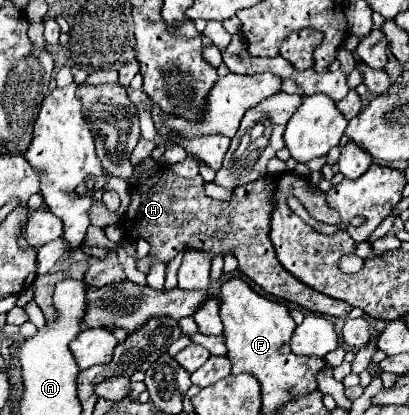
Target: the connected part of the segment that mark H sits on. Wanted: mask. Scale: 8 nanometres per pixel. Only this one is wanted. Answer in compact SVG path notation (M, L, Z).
M169 167L159 169L153 177L143 179L139 185L131 189L131 203L121 217L121 227L125 231L125 239L137 241L145 239L151 249L145 259L139 259L135 267L141 273L149 273L153 261L169 263L179 251L205 251L213 259L215 255L231 253L237 259L237 269L255 281L263 291L277 299L285 299L291 303L301 305L307 311L333 315L333 317L347 317L353 309L349 303L331 299L301 281L297 281L291 273L283 269L277 261L275 251L269 239L269 221L273 211L273 191L275 183L271 177L261 177L255 183L241 185L233 191L233 199L229 203L215 201L205 195L203 179L197 175L193 179L175 177Z

